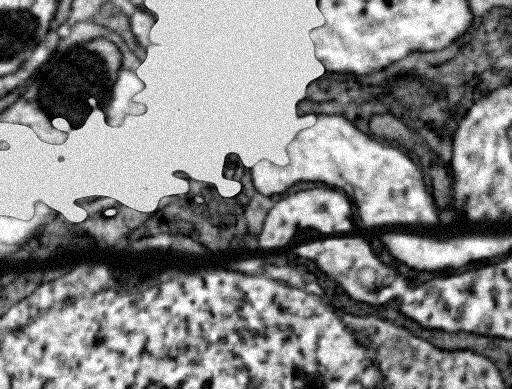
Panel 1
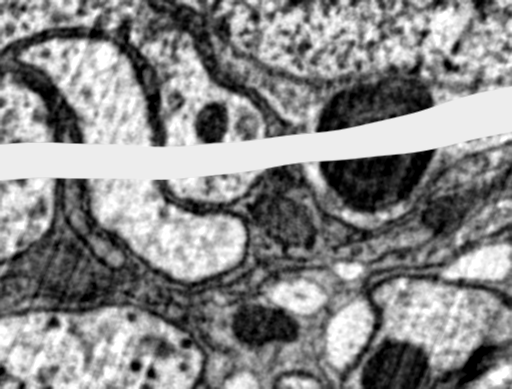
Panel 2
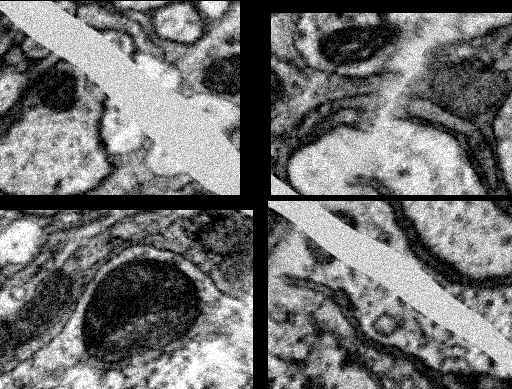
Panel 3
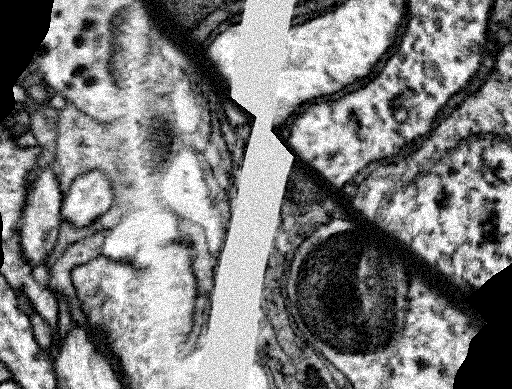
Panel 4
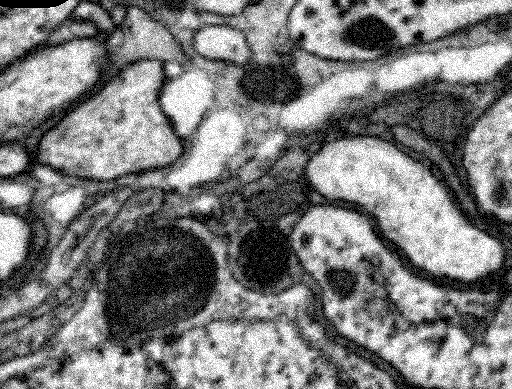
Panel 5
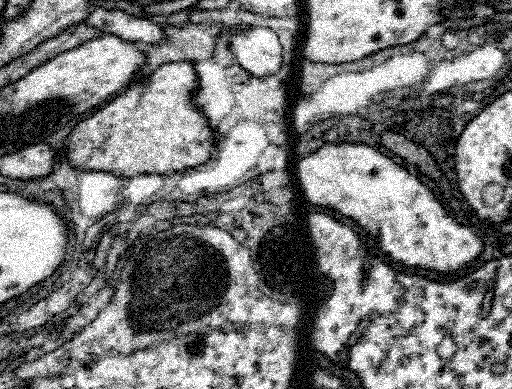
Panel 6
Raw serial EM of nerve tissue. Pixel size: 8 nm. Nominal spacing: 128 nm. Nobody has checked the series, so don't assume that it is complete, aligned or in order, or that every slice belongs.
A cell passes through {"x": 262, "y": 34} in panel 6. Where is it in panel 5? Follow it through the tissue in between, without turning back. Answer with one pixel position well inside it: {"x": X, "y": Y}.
{"x": 213, "y": 42}

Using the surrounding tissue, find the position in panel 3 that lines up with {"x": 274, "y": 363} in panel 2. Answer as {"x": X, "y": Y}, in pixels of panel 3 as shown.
{"x": 193, "y": 43}

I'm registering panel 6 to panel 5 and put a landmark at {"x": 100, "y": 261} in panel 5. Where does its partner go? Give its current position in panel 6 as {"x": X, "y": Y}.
{"x": 114, "y": 261}

